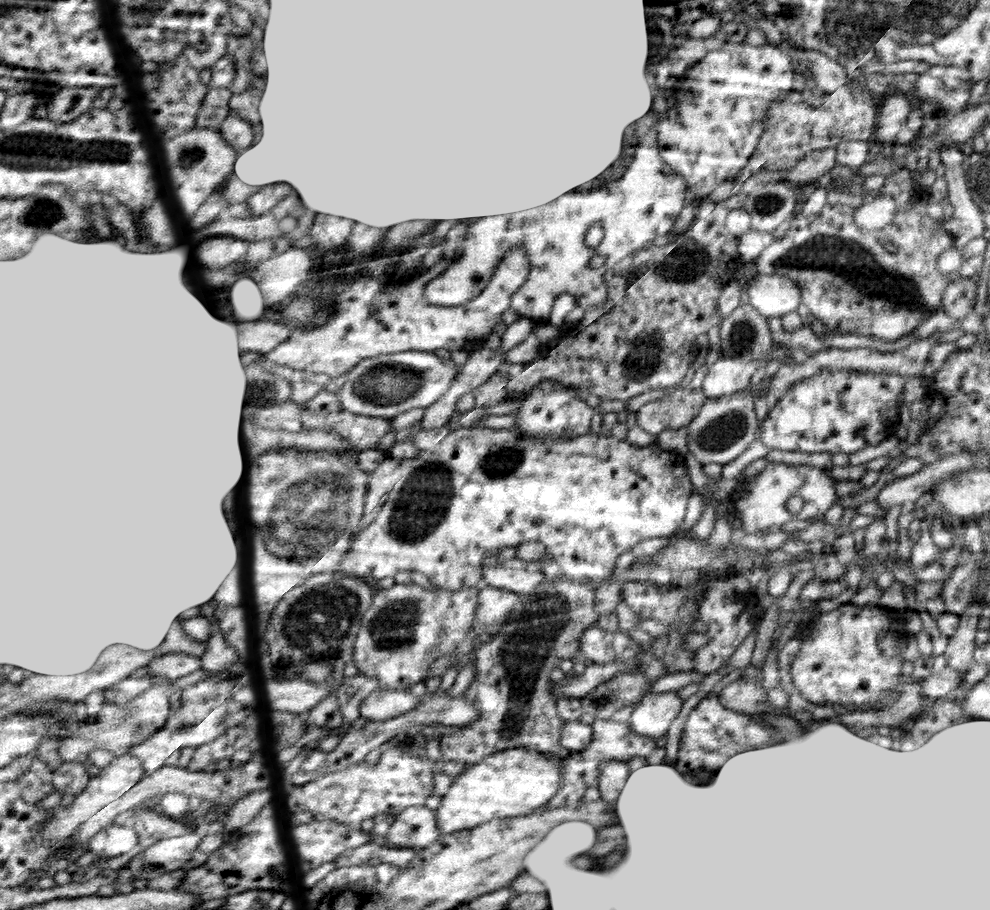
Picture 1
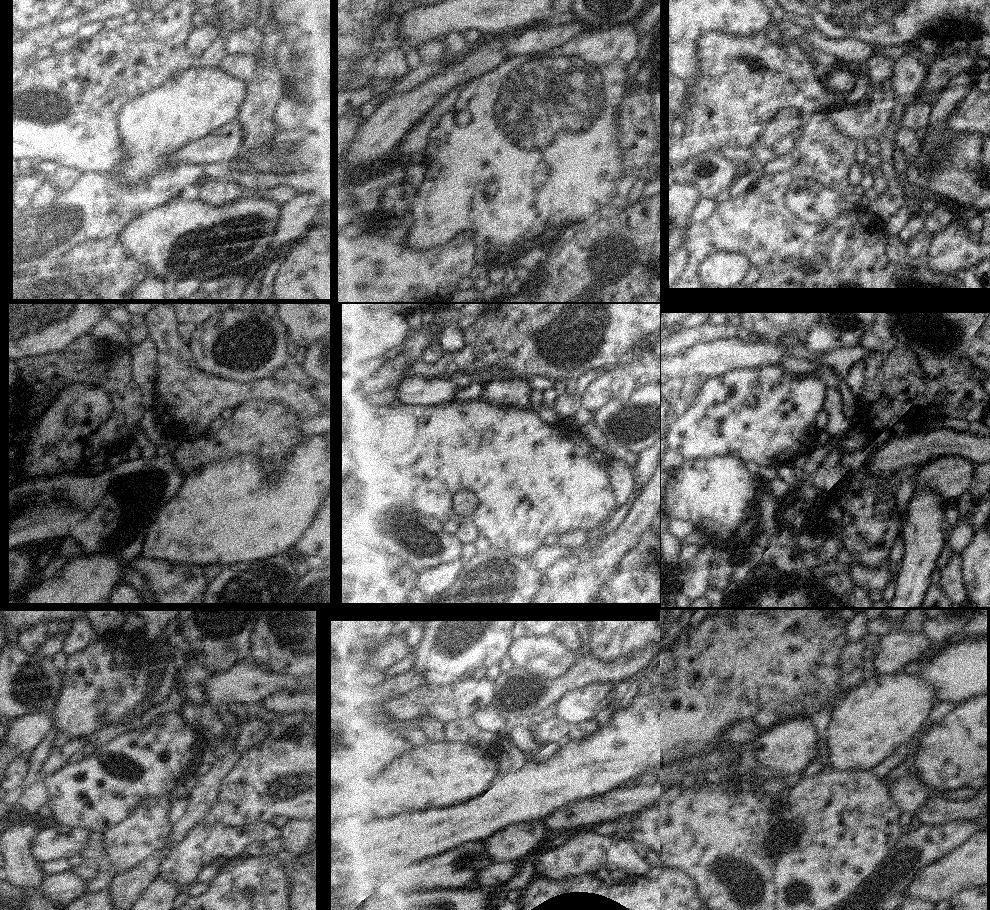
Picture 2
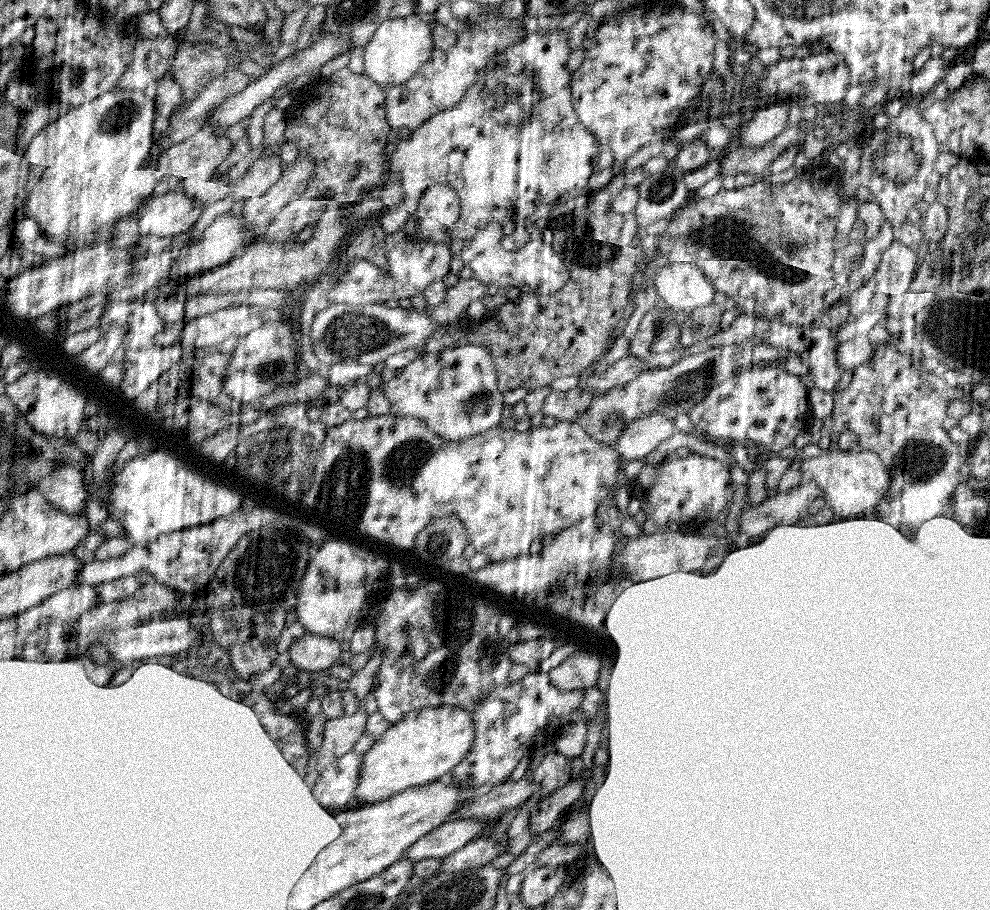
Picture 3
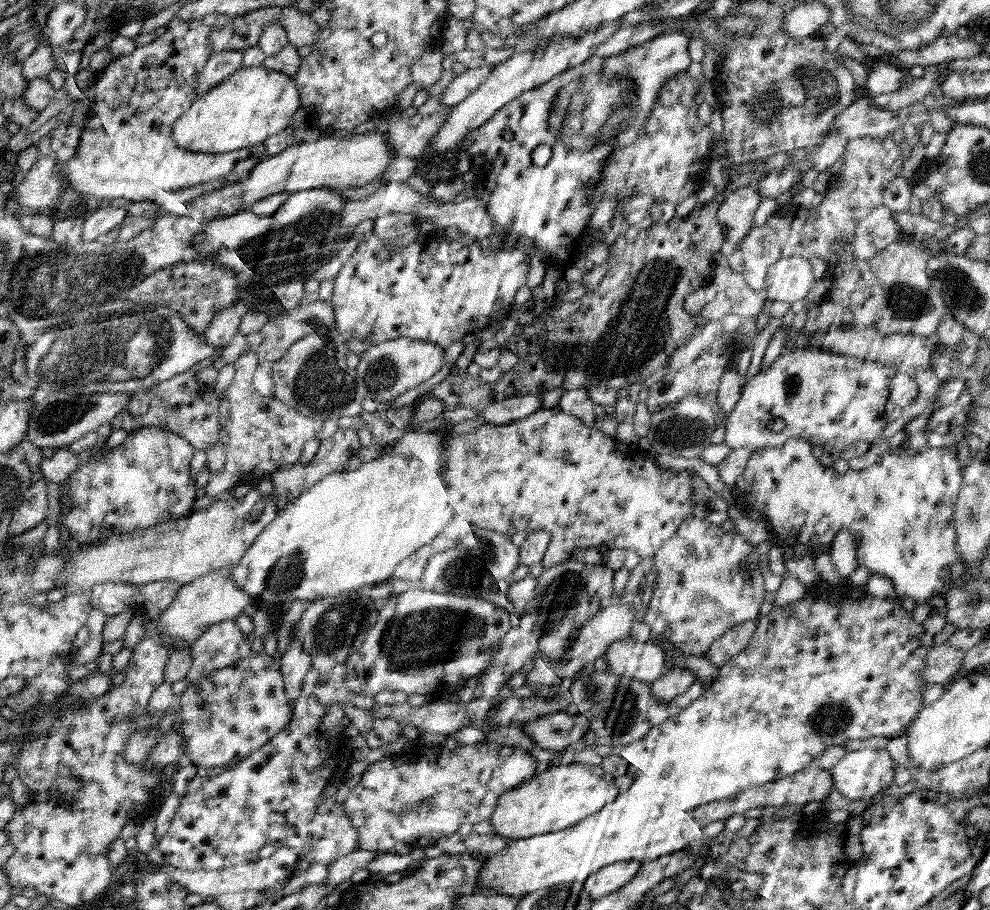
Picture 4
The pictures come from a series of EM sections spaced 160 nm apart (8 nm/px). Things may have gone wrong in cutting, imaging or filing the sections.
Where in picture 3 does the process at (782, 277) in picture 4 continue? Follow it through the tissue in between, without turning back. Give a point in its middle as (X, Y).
(682, 285)

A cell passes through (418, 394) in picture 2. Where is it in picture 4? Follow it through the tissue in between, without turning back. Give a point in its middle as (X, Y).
(514, 409)

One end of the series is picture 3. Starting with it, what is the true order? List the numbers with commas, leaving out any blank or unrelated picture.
3, 1, 2, 4

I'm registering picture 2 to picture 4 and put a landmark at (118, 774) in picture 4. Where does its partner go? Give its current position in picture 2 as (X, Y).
(5, 736)

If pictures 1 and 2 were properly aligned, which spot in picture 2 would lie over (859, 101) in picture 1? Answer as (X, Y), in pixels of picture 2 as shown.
(795, 85)

